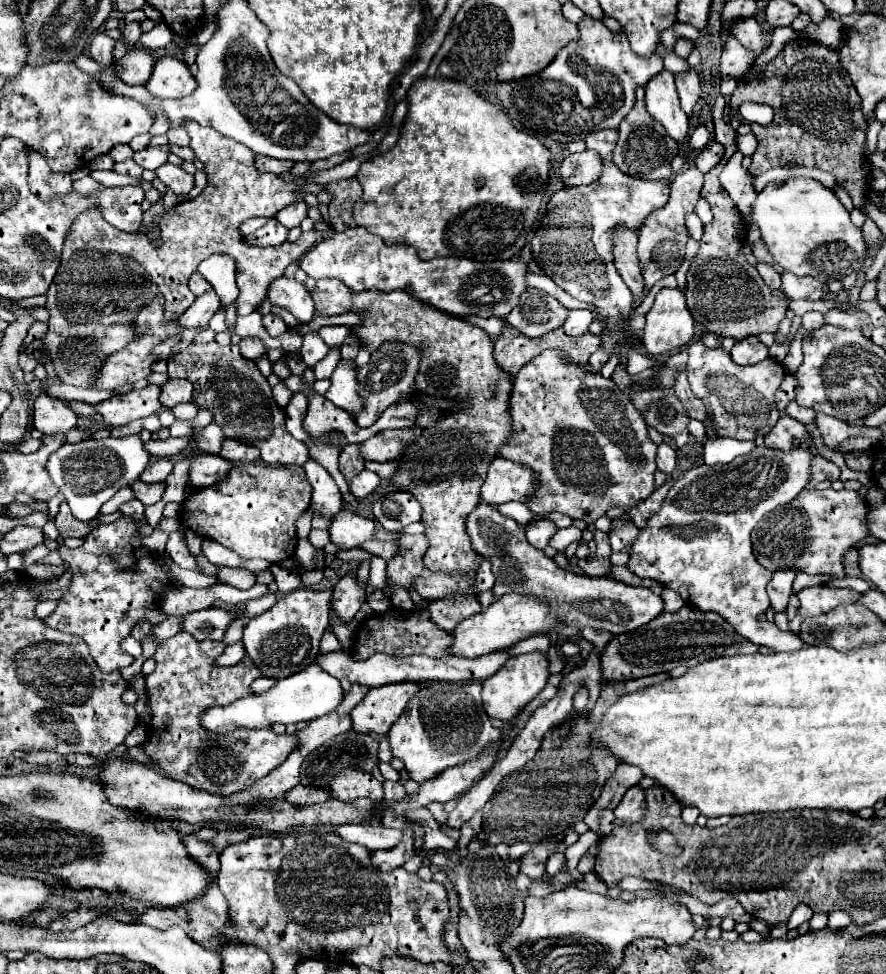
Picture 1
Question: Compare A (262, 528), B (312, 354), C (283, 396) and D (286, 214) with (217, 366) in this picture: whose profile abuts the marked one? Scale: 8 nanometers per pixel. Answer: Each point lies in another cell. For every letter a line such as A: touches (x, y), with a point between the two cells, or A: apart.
A: touches (282, 464)
B: apart
C: touches (276, 401)
D: apart

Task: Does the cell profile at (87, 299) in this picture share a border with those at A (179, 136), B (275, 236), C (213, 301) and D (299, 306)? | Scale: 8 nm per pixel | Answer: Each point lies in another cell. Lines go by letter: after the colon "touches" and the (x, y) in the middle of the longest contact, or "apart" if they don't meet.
A: touches (188, 134)
B: touches (254, 245)
C: touches (185, 310)
D: touches (270, 283)

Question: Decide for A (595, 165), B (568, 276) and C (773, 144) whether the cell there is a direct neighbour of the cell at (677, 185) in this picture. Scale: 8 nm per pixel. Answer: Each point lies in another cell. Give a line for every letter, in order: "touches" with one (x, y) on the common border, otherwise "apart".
A: apart
B: touches (658, 207)
C: apart

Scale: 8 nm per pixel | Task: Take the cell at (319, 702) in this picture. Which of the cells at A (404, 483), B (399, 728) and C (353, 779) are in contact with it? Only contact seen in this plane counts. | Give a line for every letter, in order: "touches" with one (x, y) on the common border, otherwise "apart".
A: apart
B: apart
C: apart

